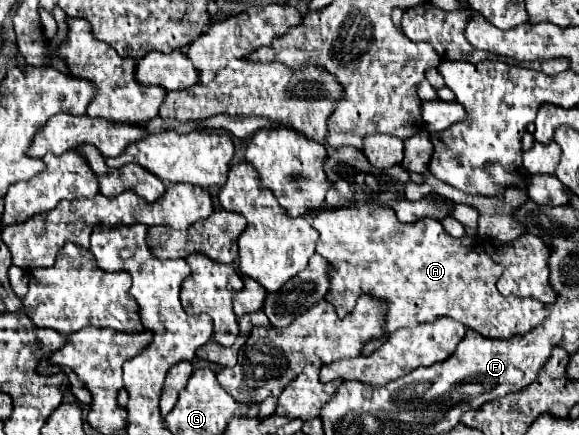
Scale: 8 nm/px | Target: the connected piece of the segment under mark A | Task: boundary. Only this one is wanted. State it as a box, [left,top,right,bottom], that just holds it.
[312,203,548,339]

